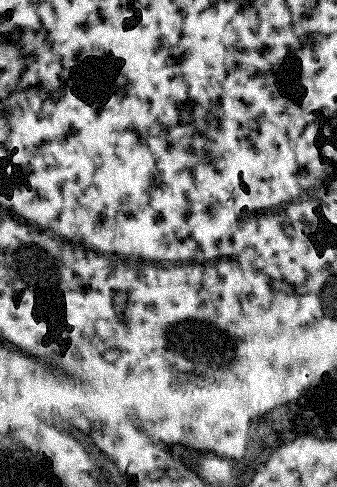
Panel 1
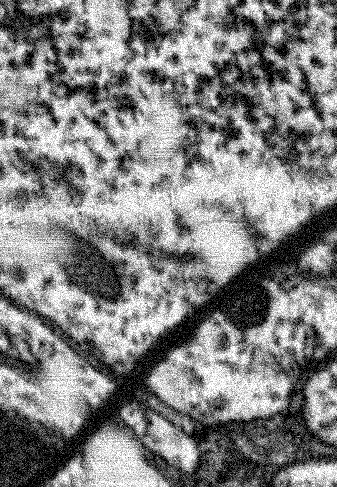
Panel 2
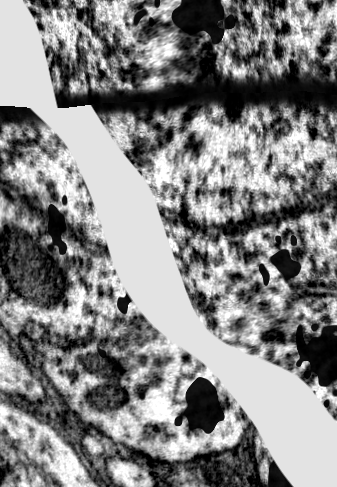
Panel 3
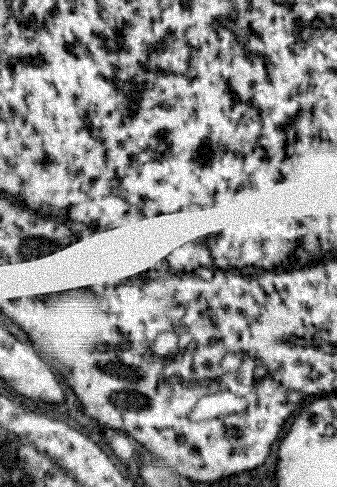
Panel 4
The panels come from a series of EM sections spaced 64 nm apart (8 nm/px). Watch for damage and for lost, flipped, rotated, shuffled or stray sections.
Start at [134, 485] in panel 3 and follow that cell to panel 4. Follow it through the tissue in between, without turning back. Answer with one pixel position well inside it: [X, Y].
[161, 480]

